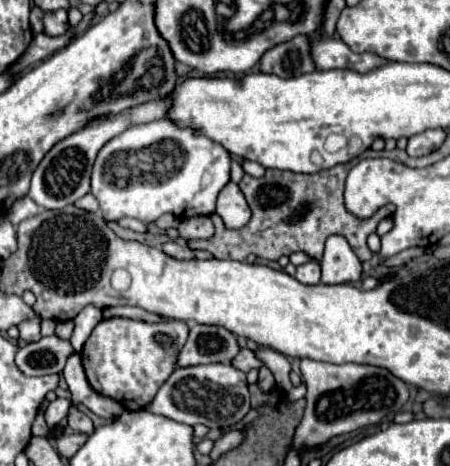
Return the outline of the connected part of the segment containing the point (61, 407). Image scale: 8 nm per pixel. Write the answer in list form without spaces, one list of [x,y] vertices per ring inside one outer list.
[[[55,399],[53,403],[49,403],[49,407],[47,407],[47,411],[45,411],[45,421],[47,421],[47,425],[49,425],[49,427],[59,425],[59,421],[65,419],[65,415],[67,415],[69,405],[71,405],[69,399]]]

